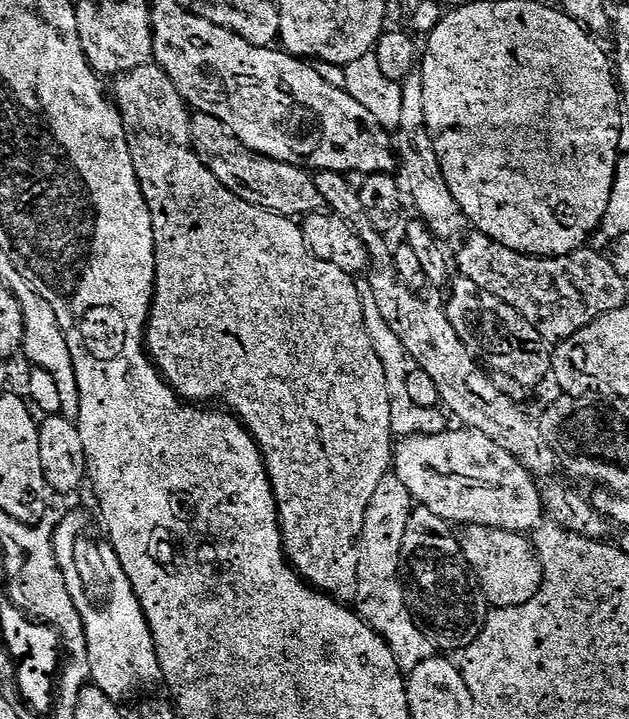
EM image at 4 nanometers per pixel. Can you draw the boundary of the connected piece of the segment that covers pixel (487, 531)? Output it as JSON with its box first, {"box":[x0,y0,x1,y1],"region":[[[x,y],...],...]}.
{"box":[458,524,544,608],"region":[[[465,524],[459,529],[458,539],[462,554],[492,608],[522,606],[530,602],[534,594],[538,594],[544,581],[544,567],[540,555],[536,553],[535,543],[527,535],[490,526]]]}

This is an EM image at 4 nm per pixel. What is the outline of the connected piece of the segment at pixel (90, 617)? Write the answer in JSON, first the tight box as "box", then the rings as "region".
{"box":[51,513,162,702],"region":[[[70,513],[57,526],[56,532],[51,533],[52,549],[62,570],[64,585],[85,624],[91,683],[98,690],[102,690],[106,698],[117,702],[132,702],[145,694],[155,693],[155,688],[161,687],[162,677],[154,638],[146,622],[146,614],[130,586],[130,578],[126,578],[126,570],[122,570],[111,544],[101,543],[100,548],[100,564],[104,567],[105,578],[108,579],[108,597],[104,604],[95,604],[91,594],[84,589],[84,576],[76,569],[76,552],[72,549],[72,544],[79,542],[87,524],[88,520],[82,513]]]}

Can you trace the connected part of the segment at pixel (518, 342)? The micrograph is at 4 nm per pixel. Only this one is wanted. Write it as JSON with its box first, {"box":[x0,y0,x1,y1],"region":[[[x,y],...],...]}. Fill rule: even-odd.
{"box":[446,274,553,390],"region":[[[459,274],[451,277],[451,290],[452,301],[446,304],[450,322],[462,326],[460,337],[466,342],[476,339],[475,347],[478,352],[480,347],[479,355],[493,373],[506,374],[507,377],[521,382],[522,386],[529,390],[535,389],[535,384],[542,383],[544,379],[549,379],[553,349],[549,341],[544,340],[542,334],[538,334],[538,330],[534,330],[534,326],[530,326],[530,322],[522,318],[522,314],[518,314],[518,310],[494,298],[494,294],[474,286],[470,278]]]}

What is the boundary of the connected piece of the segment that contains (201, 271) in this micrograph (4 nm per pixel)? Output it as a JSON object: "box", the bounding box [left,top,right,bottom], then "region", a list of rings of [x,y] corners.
{"box":[114,62,394,602],"region":[[[154,62],[143,64],[132,72],[125,72],[115,81],[114,103],[120,110],[120,117],[126,130],[130,146],[130,158],[134,158],[134,174],[142,186],[146,206],[150,206],[150,222],[154,226],[154,254],[156,255],[156,288],[152,292],[152,308],[148,312],[146,347],[152,363],[160,370],[160,375],[185,402],[216,402],[224,400],[223,407],[231,410],[241,424],[256,440],[268,468],[268,477],[276,499],[276,513],[280,515],[280,533],[284,539],[284,555],[296,569],[301,580],[335,596],[341,602],[355,597],[358,582],[358,541],[362,522],[366,518],[366,506],[374,498],[374,489],[384,476],[389,475],[393,463],[394,433],[390,422],[390,394],[386,390],[386,370],[374,354],[370,334],[362,314],[362,298],[358,298],[356,280],[347,272],[322,262],[306,246],[303,227],[295,219],[279,216],[265,208],[254,206],[238,198],[198,158],[191,146],[190,109],[170,82],[167,74]]]}

